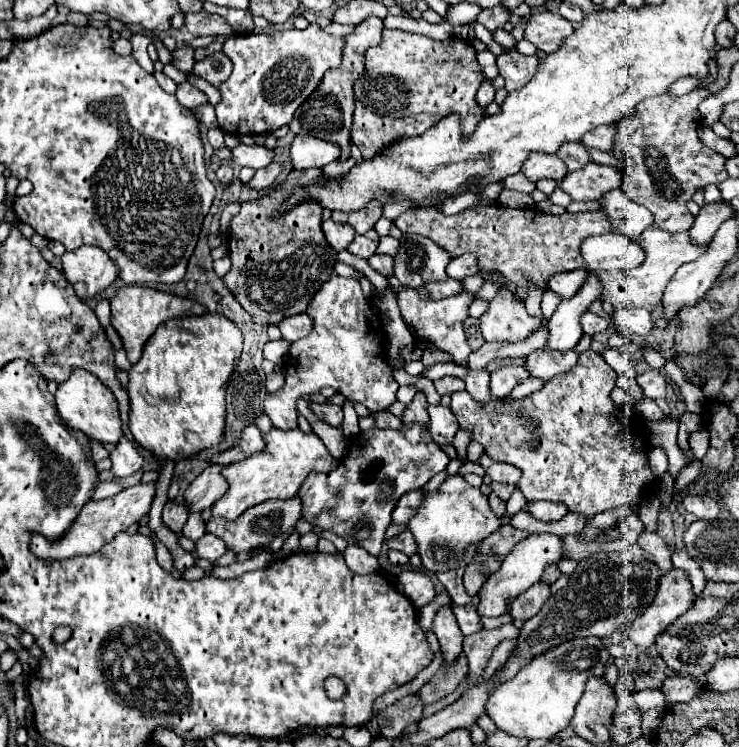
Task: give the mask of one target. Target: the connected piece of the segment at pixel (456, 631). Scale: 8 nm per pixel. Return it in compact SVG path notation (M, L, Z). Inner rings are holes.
M444 605L444 607L438 609L438 613L434 617L432 631L438 635L440 647L444 651L444 665L452 665L452 661L462 651L462 639L464 639L464 635L460 633L460 627L456 623L456 615L452 613L450 605Z

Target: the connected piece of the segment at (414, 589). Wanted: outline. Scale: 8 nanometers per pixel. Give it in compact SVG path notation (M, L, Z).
M402 571L398 575L398 583L404 587L404 595L414 603L414 607L424 607L436 595L434 583L424 571Z

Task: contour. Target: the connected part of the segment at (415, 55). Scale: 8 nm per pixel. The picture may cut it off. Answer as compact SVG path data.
M384 29L382 43L366 51L364 73L354 81L356 109L354 109L350 137L358 145L362 159L368 161L402 137L422 135L424 131L428 131L432 125L436 125L442 117L450 113L462 115L462 131L470 135L484 115L482 107L476 103L476 91L482 81L484 81L484 73L476 61L476 51L460 37L452 35L444 41L436 41L418 33L408 33L400 29Z

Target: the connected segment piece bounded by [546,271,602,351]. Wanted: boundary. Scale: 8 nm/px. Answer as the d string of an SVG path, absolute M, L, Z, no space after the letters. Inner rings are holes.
M588 271L586 283L580 287L580 291L572 297L566 299L558 305L554 311L552 319L548 321L548 349L554 351L568 351L574 349L576 343L582 337L582 327L580 327L580 315L588 311L588 307L598 301L602 295L602 283L594 275L594 271Z

